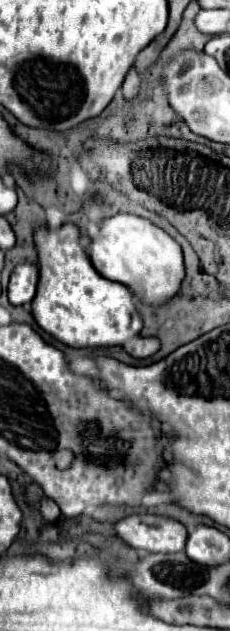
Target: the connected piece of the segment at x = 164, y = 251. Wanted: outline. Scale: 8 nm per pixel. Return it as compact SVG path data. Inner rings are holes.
M114 215L100 223L100 237L88 245L94 269L112 281L126 285L132 293L142 293L146 305L162 305L178 295L184 281L184 257L180 245L160 227L136 215Z

